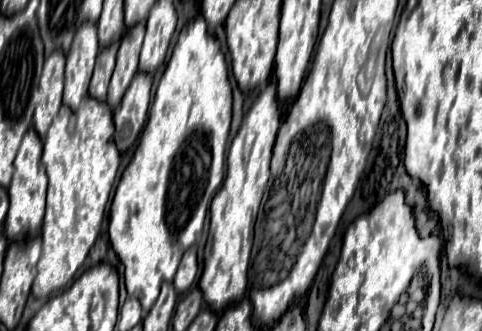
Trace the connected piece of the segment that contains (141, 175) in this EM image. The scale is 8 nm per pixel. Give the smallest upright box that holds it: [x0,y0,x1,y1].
[109,16,231,314]

